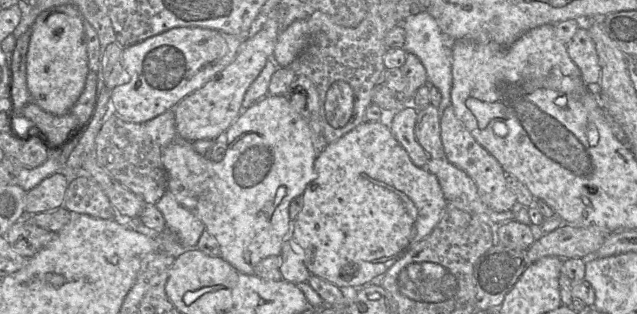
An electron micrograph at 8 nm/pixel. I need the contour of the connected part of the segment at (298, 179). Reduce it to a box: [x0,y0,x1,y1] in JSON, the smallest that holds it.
[162,92,318,275]

